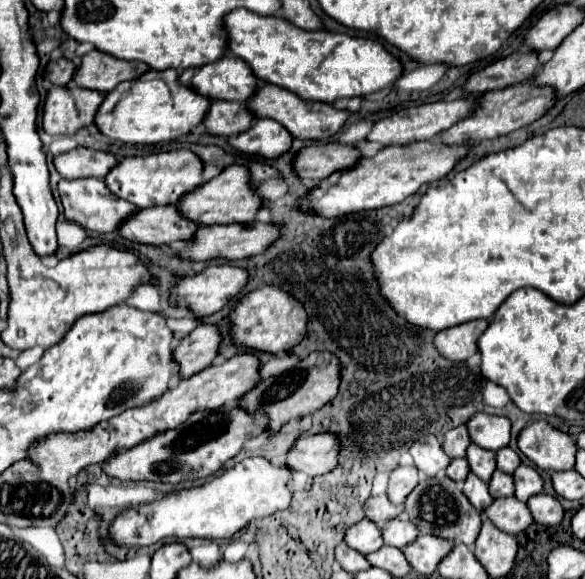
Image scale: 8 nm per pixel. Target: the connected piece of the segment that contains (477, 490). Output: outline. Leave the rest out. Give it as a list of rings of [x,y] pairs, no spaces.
[[[469,474],[469,476],[467,476],[465,486],[463,486],[463,492],[465,492],[465,496],[469,498],[469,502],[471,502],[479,512],[483,512],[485,506],[489,506],[489,502],[493,502],[493,496],[489,494],[489,484],[483,482],[481,478],[477,478],[475,474]]]

